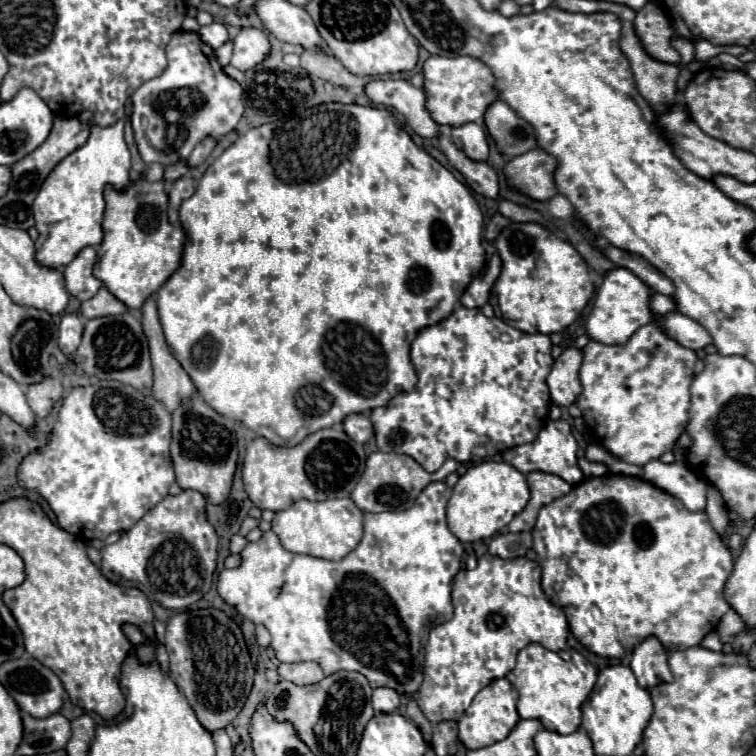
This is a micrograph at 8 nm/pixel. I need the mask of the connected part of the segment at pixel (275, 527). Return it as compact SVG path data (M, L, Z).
M351 498L323 502L297 500L297 504L291 508L275 514L271 530L279 536L281 546L289 552L309 554L325 560L341 560L359 544L363 536L363 512L353 504Z

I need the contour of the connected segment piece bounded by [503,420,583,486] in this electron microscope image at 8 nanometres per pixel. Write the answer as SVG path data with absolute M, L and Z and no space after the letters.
M555 420L555 422L547 422L547 426L539 432L539 436L523 446L511 448L503 454L503 458L513 464L517 470L521 470L523 474L533 472L533 470L541 470L541 472L549 472L549 474L557 474L561 476L565 482L579 484L583 480L583 472L577 466L577 442L571 434L571 426L565 420Z

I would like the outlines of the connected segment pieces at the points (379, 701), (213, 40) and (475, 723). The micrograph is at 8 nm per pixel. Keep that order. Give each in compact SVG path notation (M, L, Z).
M375 688L373 690L373 708L379 712L395 712L401 704L401 696L393 688Z
M213 22L209 26L201 26L201 30L197 32L199 38L209 44L213 50L217 50L219 46L223 46L227 40L229 40L229 34L227 34L227 28L221 24L221 22Z
M507 678L493 680L489 686L485 686L471 702L471 706L465 710L463 718L459 720L459 740L465 744L465 748L483 748L491 746L503 738L509 736L513 726L519 722L519 714L515 708L517 692L509 684Z

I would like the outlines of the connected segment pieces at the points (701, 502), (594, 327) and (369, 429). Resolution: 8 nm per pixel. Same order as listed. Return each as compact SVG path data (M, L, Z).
M651 460L643 466L643 478L657 484L661 490L679 498L687 510L703 512L707 502L707 484L701 480L685 462L663 464L661 460Z
M613 268L605 272L593 308L585 320L585 334L601 344L625 344L625 340L629 340L633 332L637 332L637 328L651 322L649 298L651 298L651 288L645 282L641 282L631 270Z
M349 414L343 420L343 430L351 440L357 440L359 444L365 444L373 438L373 424L365 414Z

